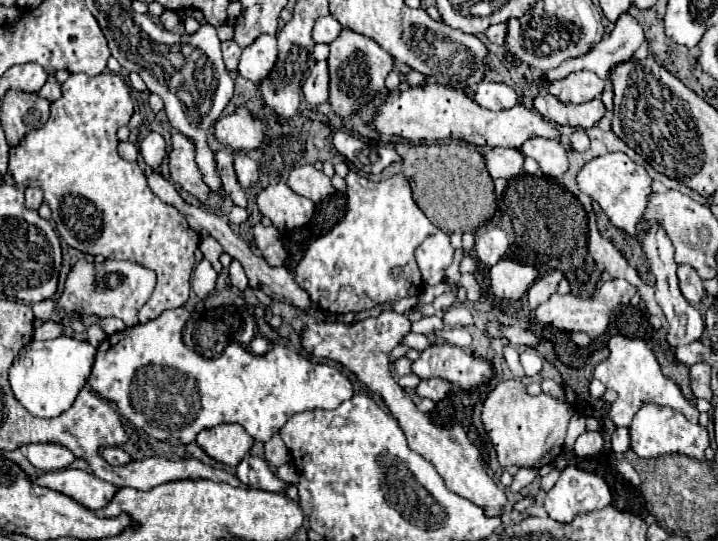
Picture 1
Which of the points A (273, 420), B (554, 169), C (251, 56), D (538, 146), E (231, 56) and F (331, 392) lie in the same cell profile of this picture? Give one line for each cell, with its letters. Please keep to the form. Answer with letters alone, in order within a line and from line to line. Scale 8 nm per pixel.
A F
B D
C
E

